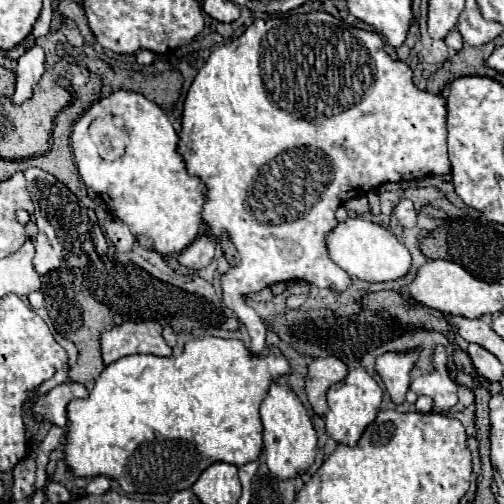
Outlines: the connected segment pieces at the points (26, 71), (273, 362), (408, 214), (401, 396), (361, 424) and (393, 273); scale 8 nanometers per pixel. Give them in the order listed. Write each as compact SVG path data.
M41 46L29 48L19 60L17 60L17 84L15 84L15 94L11 100L15 104L25 102L33 94L33 84L39 82L39 78L45 72L45 50Z
M213 336L187 342L181 356L169 356L169 358L161 358L161 356L153 356L153 354L123 356L117 362L105 366L105 370L95 380L95 384L85 400L71 400L69 402L69 406L67 406L69 426L67 426L67 438L63 444L63 462L73 472L75 478L107 476L107 478L119 482L119 486L127 494L167 494L167 496L171 496L173 492L191 488L195 484L195 480L199 478L199 474L207 466L211 466L213 462L229 462L235 466L243 466L251 460L257 460L257 456L261 454L261 448L263 448L261 446L261 430L263 428L261 428L261 418L259 418L259 404L267 394L271 378L281 376L285 372L289 372L289 364L275 348L271 348L267 356L259 358L259 356L253 356L249 350L245 350L241 340L223 340L223 338L213 338Z
M401 200L395 206L395 216L397 216L399 224L405 226L405 228L415 228L417 226L417 212L415 212L411 200Z
M411 350L405 354L383 354L377 360L377 374L381 376L393 404L405 402L405 392L409 388L409 372L417 360L419 350Z
M363 366L349 370L349 374L343 378L341 386L335 384L327 392L327 402L329 402L329 412L325 416L327 434L335 442L353 446L359 440L359 436L363 434L363 430L367 428L367 424L371 424L375 420L379 406L381 406L381 398L383 398L383 392L381 392L379 384L375 382L375 378L371 378L367 374L367 370Z
M361 216L347 218L339 222L333 230L325 234L325 246L329 258L341 266L351 278L361 278L367 282L385 282L403 278L411 266L411 254L401 240L397 240L387 228L365 220Z

